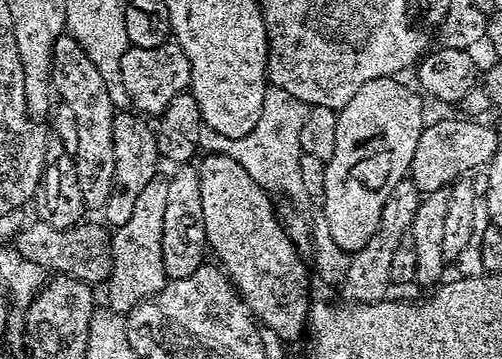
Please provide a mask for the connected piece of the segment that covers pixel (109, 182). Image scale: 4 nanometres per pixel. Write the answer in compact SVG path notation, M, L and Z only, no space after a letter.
M67 32L60 35L54 46L52 84L59 101L74 112L74 124L78 124L78 148L74 157L85 211L103 211L116 183L114 120L118 111L110 100L106 80L102 80L98 68L94 68L94 60L86 56L86 48L82 48L82 44L78 44L78 40Z

